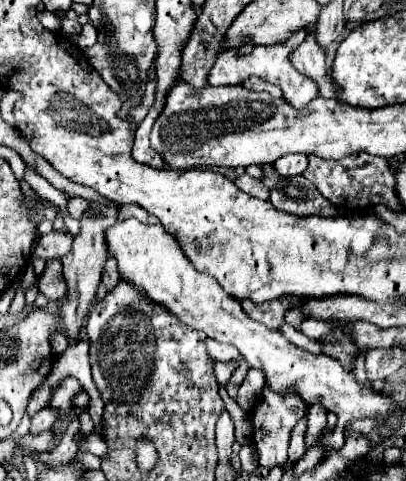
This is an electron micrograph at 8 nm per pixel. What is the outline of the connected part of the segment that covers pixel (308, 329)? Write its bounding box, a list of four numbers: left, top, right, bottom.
[299,321,337,339]

